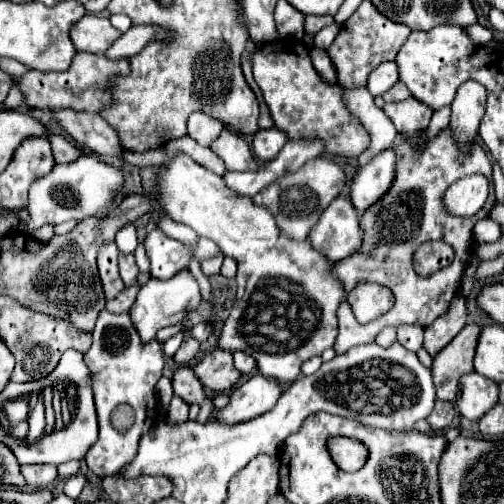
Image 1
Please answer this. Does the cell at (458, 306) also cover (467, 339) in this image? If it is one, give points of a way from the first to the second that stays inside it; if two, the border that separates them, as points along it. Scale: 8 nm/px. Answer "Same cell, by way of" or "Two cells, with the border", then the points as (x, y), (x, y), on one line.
Two cells, with the border (432, 358), (441, 349), (444, 349), (461, 332), (461, 329), (468, 324)

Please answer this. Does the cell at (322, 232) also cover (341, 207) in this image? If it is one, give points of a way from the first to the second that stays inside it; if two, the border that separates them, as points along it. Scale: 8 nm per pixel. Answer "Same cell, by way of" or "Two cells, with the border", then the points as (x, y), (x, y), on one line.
Same cell, by way of (325, 226)

